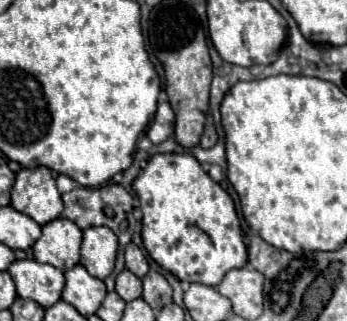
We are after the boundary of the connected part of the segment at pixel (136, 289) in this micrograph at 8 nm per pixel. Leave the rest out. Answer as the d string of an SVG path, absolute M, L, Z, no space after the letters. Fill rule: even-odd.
M123 270L119 276L117 276L117 282L115 282L115 290L117 294L125 300L125 302L131 302L131 300L137 300L141 298L141 278L137 278L133 272L129 270Z

